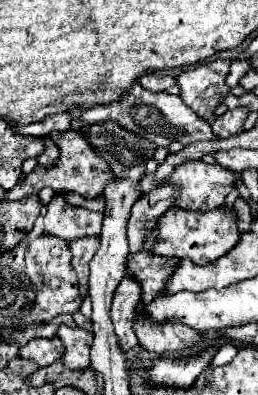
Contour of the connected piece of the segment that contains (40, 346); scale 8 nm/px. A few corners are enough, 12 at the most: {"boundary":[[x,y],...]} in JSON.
{"boundary":[[56,337],[32,339],[20,349],[22,359],[40,367],[64,355]]}

